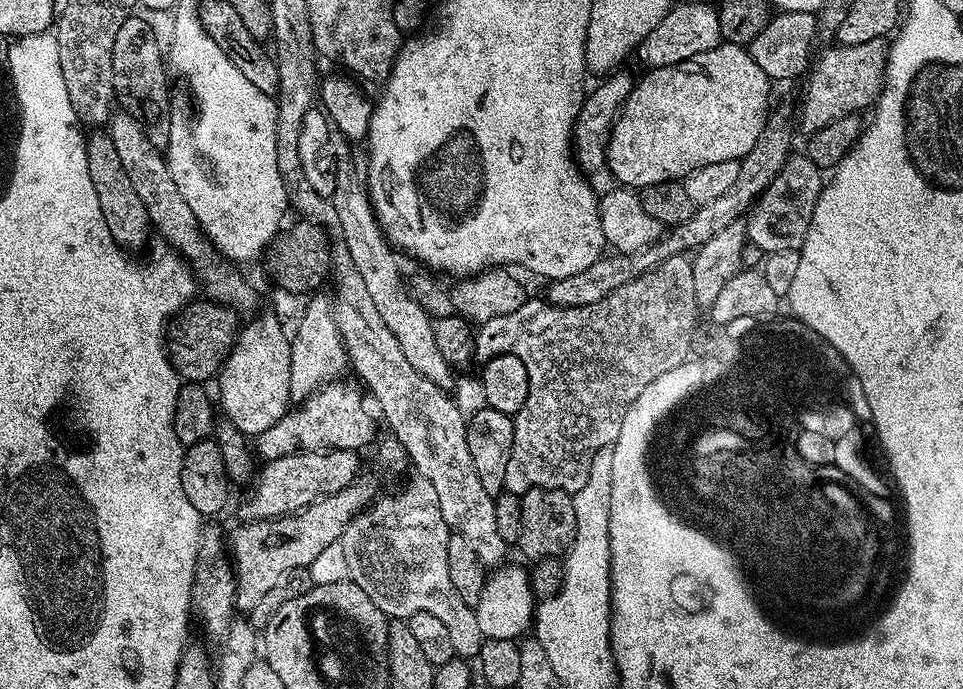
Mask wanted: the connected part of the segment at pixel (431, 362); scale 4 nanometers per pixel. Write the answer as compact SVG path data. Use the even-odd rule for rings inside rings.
M371 197L364 200L364 208L360 208L360 212L364 212L364 216L348 216L348 220L340 220L340 224L344 224L344 232L348 232L348 248L352 248L352 256L356 256L356 264L360 264L364 280L368 280L368 288L372 288L372 296L376 296L376 304L380 304L384 320L388 320L388 324L400 332L404 355L415 370L440 388L451 389L453 365L444 357L444 351L433 334L433 317L424 320L426 310L420 312L420 308L416 308L418 304L412 304L412 300L400 292L400 272L396 272L396 256L392 256L396 248L380 229L376 212L372 209Z

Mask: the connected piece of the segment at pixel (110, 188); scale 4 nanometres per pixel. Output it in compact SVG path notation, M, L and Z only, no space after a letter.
M101 134L101 136L94 137L93 140L91 137L87 141L86 147L88 150L88 169L92 179L109 178L106 184L100 182L96 186L100 212L106 218L109 237L115 240L117 245L120 245L123 249L124 247L140 247L148 236L148 228L150 232L148 210L138 192L134 190L134 184L130 182L130 176L126 174L124 163L118 158L118 150L114 148L111 136Z

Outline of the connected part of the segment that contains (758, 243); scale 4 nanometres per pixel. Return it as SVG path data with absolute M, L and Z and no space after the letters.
M806 154L788 157L774 182L770 182L770 186L747 213L748 240L752 246L760 248L764 254L784 254L780 252L799 249L808 233L820 190L826 183L825 177L820 177L820 172L821 165L815 164Z

